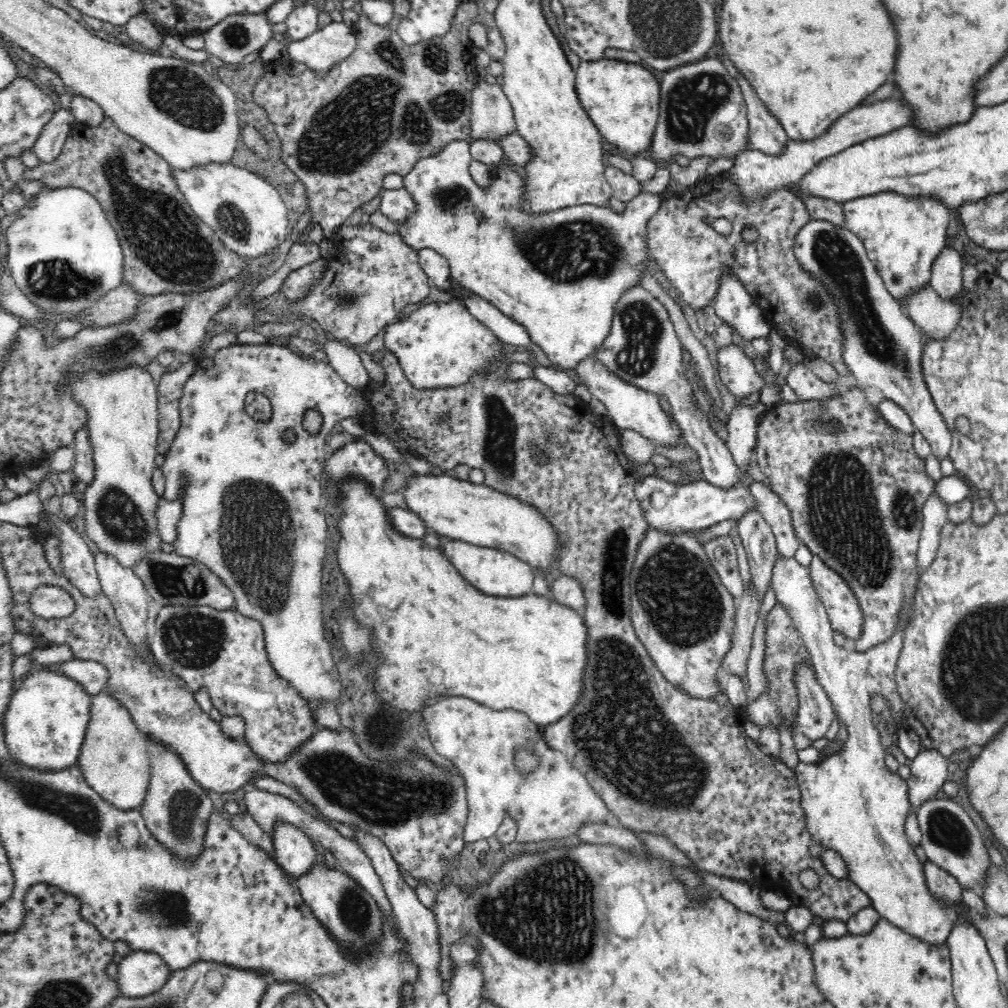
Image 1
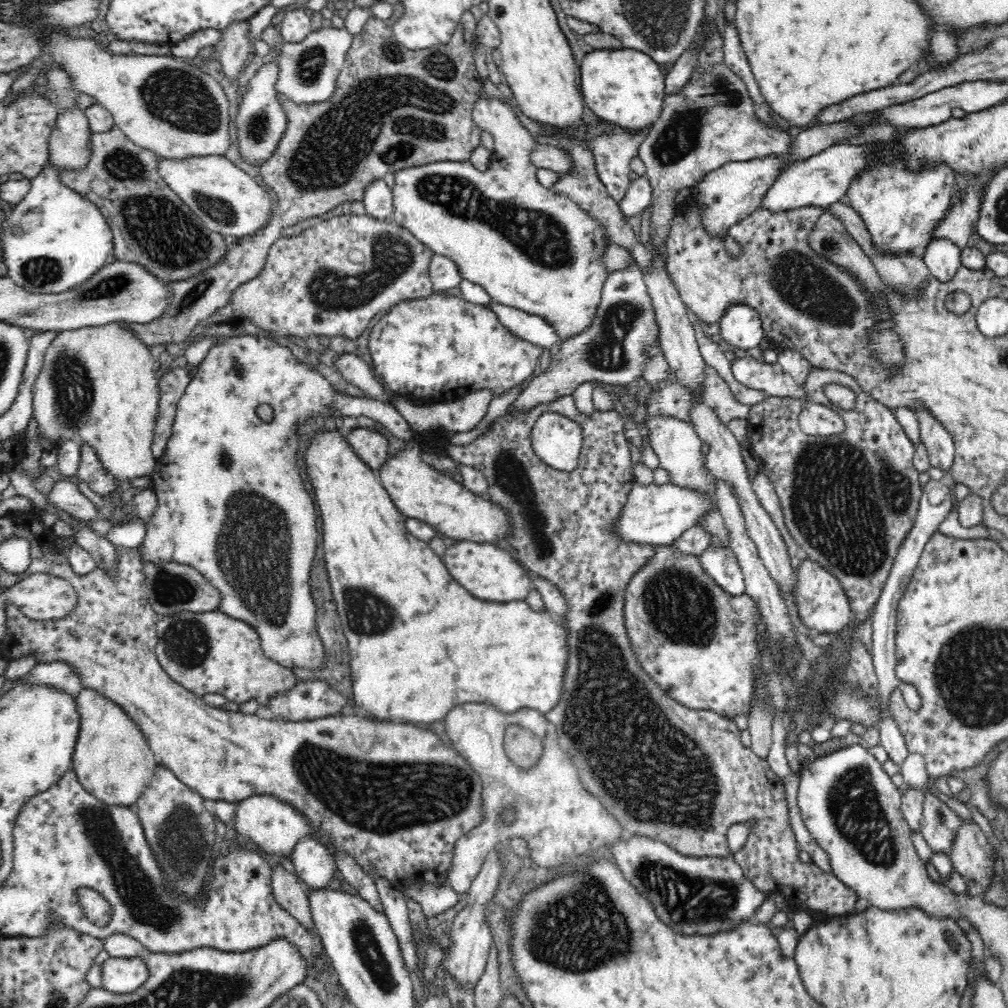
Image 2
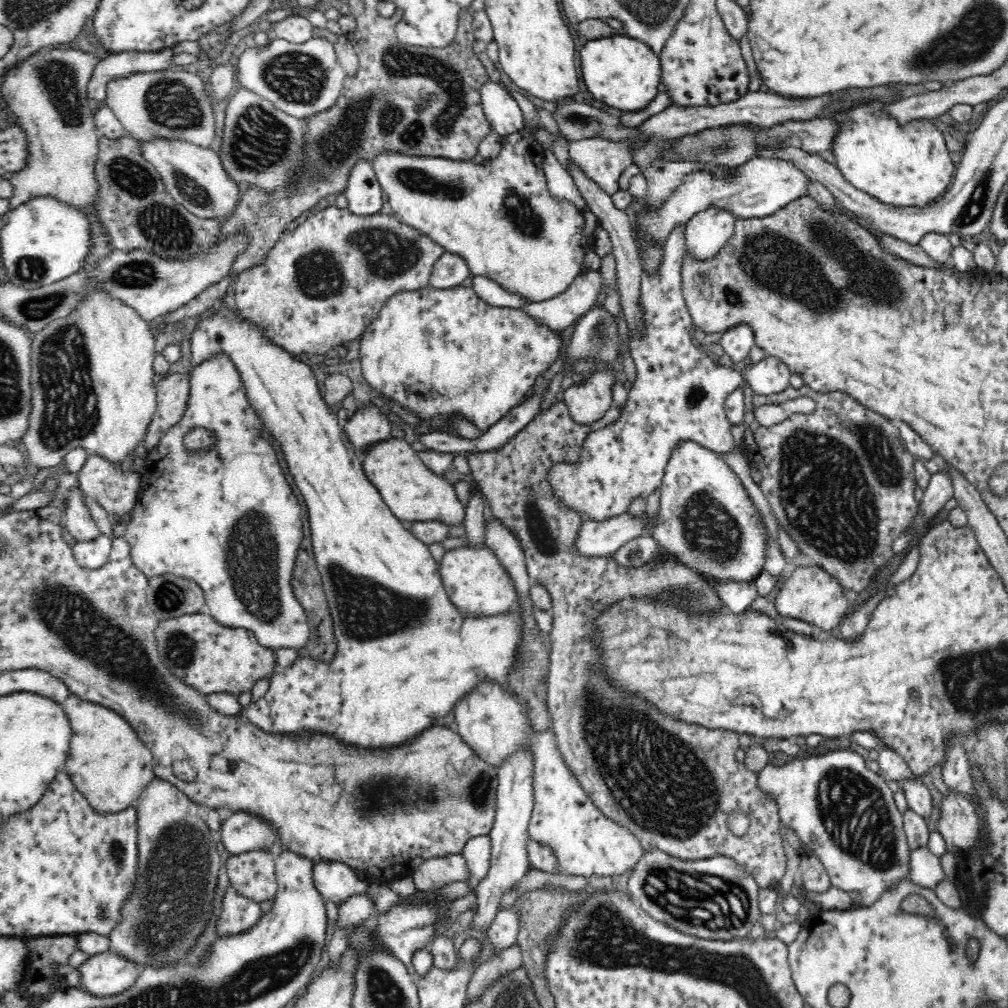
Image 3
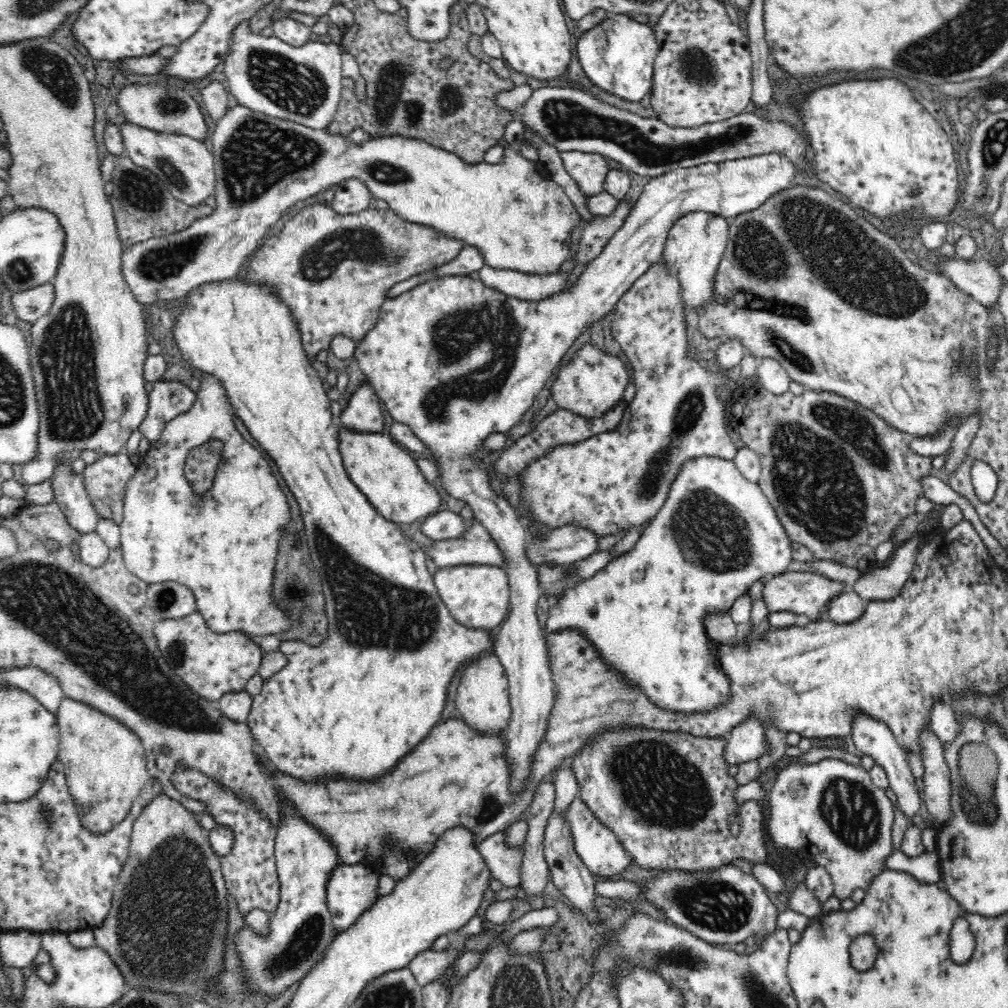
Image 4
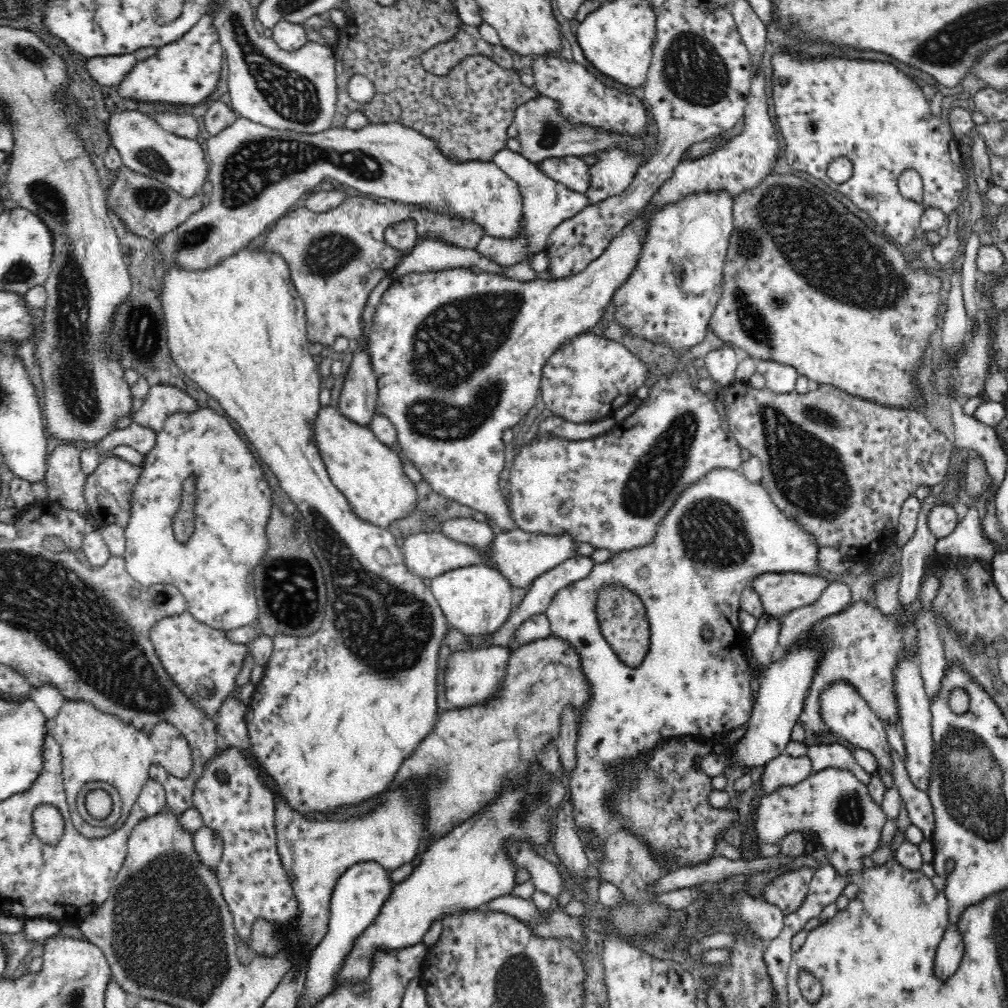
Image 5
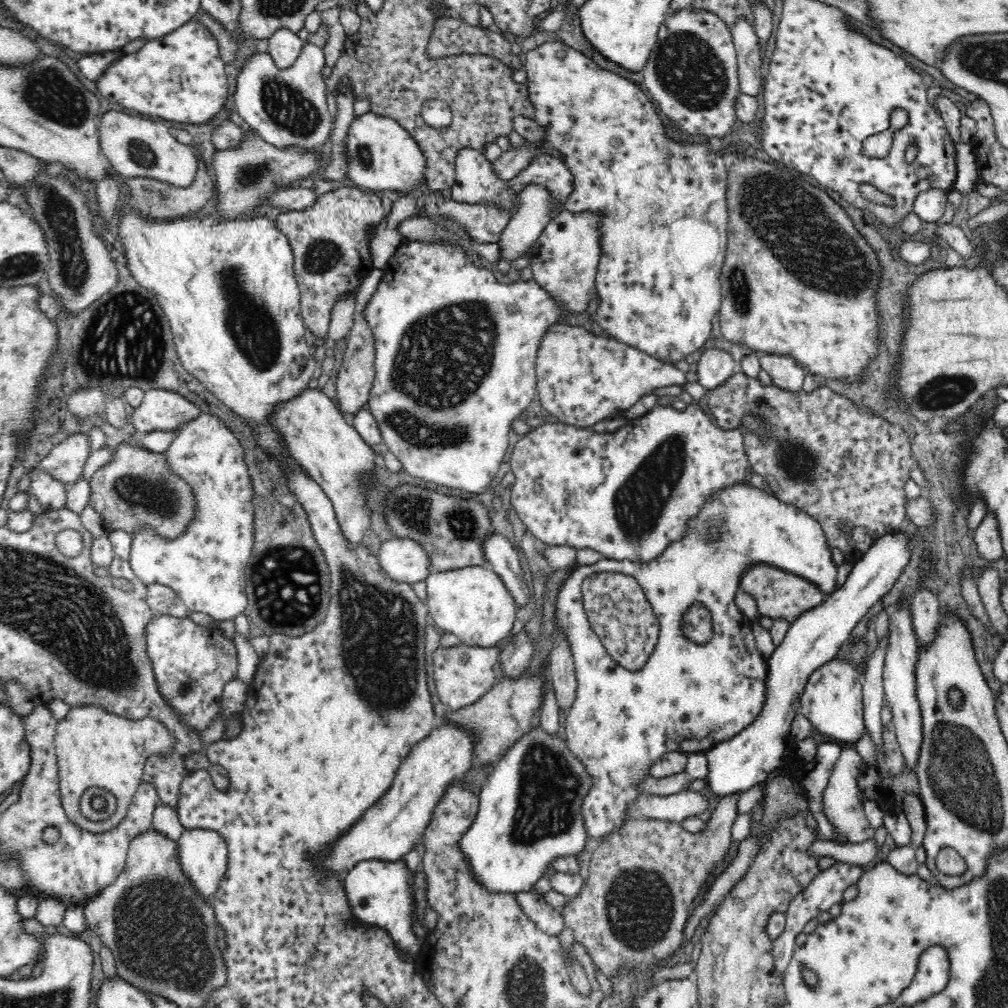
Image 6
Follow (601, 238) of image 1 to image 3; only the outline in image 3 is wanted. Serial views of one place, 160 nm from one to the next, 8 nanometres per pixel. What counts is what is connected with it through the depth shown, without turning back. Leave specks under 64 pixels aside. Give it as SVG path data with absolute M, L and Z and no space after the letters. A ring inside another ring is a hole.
M529 139L528 146L526 146L526 154L520 154L514 144L503 141L498 156L482 165L474 164L472 161L450 160L449 158L438 156L416 156L415 154L392 152L391 150L380 150L369 162L372 165L372 169L374 169L374 175L376 175L378 183L380 183L380 187L382 187L382 192L388 196L388 204L392 208L393 216L398 218L400 222L412 226L420 233L428 235L433 242L436 242L436 245L444 247L448 252L465 258L473 277L486 276L496 281L500 286L516 294L521 294L523 298L527 298L531 302L542 302L542 300L548 300L548 298L554 298L554 296L562 294L583 273L582 260L584 260L584 254L592 251L592 247L594 247L593 236L584 236L582 210L576 207L570 200L558 199L557 202L550 194L543 167L544 152L544 147L537 140Z

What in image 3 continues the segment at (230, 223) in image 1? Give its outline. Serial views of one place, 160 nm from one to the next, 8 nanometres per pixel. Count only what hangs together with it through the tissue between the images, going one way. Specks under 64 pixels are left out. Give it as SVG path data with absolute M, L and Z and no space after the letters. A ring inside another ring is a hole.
M176 138L138 140L140 155L160 173L168 194L174 201L200 218L214 218L235 211L238 203L238 185L228 177L218 154L193 142Z

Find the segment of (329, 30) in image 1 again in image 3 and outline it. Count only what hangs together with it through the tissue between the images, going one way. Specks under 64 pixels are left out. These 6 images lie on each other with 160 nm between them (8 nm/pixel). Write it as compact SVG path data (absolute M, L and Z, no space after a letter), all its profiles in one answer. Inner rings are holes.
M318 37L302 44L276 38L264 45L244 46L233 68L240 88L270 101L276 110L303 121L334 106L347 77L332 42Z

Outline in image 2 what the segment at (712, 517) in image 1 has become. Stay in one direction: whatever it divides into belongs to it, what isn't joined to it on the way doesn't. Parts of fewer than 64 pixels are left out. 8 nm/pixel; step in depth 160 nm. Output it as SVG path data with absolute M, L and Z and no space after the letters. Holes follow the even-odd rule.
M672 483L660 486L638 485L631 487L626 504L622 506L620 516L606 528L606 535L616 541L626 543L644 544L652 547L670 544L676 540L684 530L694 526L694 522L710 508L710 499L704 497L700 491L680 488Z

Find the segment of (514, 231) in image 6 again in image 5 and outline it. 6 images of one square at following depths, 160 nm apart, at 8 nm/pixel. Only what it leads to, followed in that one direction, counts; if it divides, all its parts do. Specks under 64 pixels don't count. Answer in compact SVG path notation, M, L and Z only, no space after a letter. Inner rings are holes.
M507 147L494 154L492 161L518 184L523 201L521 230L512 239L502 239L486 235L480 240L477 251L488 257L488 260L491 260L491 262L498 264L501 268L510 268L514 264L528 262L532 256L542 251L549 240L550 234L557 226L564 222L564 220L579 214L583 208L591 205L591 202L589 202L586 195L572 192L572 190L566 188L566 185L550 179L548 175L542 173L536 167L536 164Z

